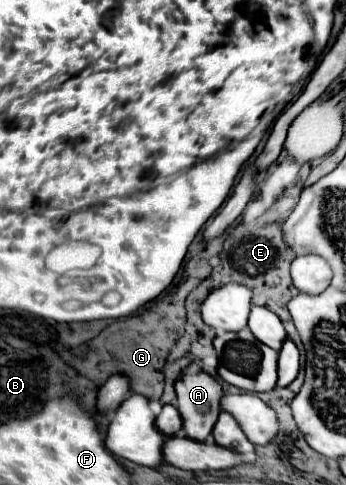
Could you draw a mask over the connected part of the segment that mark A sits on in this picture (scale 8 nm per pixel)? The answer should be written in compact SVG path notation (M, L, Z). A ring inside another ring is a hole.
M184 372L182 378L174 382L174 390L178 394L178 410L180 410L182 420L184 420L186 436L204 442L210 436L210 432L218 420L218 414L220 414L222 386L206 372L196 372L196 374Z

